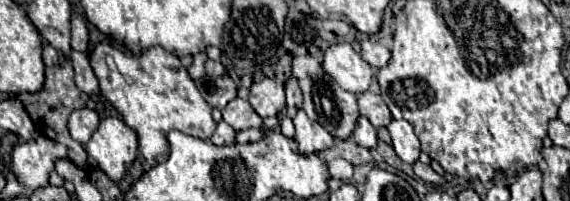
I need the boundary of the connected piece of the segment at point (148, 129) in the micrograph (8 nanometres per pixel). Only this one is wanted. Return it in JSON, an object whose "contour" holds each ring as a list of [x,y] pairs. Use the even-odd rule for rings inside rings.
{"contour":[[[99,43],[91,51],[91,67],[99,79],[101,95],[123,115],[123,121],[137,133],[139,153],[147,163],[157,165],[169,157],[167,133],[177,129],[185,135],[207,141],[215,131],[215,121],[211,117],[211,107],[201,97],[195,81],[189,77],[187,69],[181,65],[179,57],[161,49],[149,47],[139,55],[113,47],[111,43]],[[105,55],[115,59],[117,71],[111,71],[105,63]]]}

